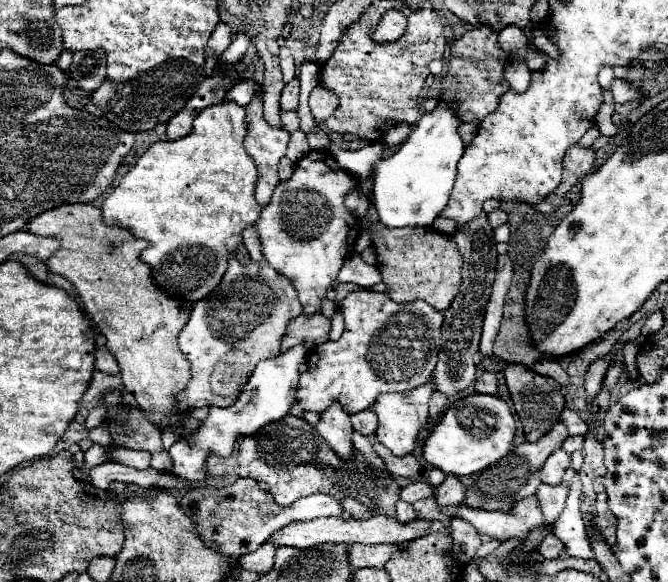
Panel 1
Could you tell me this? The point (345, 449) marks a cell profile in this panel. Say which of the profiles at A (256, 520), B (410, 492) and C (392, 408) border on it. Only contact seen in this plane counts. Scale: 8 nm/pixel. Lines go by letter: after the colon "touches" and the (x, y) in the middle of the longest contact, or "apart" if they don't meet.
A: apart
B: apart
C: apart

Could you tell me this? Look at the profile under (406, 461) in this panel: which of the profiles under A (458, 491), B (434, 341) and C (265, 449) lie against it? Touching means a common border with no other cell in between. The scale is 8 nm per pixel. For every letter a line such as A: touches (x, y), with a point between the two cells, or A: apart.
A: apart
B: apart
C: touches (390, 474)

